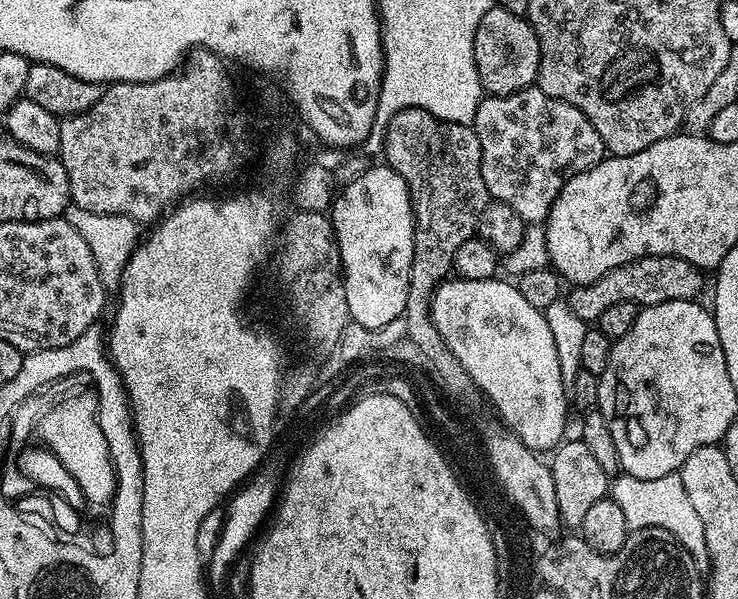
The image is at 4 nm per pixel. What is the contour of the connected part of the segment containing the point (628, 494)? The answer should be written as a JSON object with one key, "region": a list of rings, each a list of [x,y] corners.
{"region":[[[673,474],[662,478],[634,478],[617,475],[610,484],[610,498],[618,502],[622,514],[626,514],[629,529],[661,528],[676,539],[697,562],[707,561],[706,538],[702,530],[702,518],[698,518],[698,510],[690,506],[690,498],[686,498],[680,486],[679,475]]]}

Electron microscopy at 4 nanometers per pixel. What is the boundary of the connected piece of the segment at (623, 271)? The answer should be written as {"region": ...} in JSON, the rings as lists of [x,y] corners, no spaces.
{"region":[[[647,256],[646,258],[638,258],[634,262],[626,262],[626,266],[618,266],[614,270],[602,274],[602,278],[598,278],[594,282],[573,287],[569,296],[567,293],[566,302],[570,306],[570,310],[574,310],[574,314],[578,314],[578,318],[582,318],[585,322],[596,322],[609,306],[615,306],[617,302],[634,302],[638,306],[647,306],[658,302],[696,300],[699,297],[699,292],[704,288],[704,276],[705,273],[701,269],[682,258]]]}

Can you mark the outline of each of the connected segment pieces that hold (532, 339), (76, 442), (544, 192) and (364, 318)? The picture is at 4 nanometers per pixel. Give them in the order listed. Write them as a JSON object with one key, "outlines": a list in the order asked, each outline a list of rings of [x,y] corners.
{"outlines":[[[[449,278],[445,280],[444,283],[439,284],[432,291],[430,315],[434,326],[438,328],[438,334],[442,334],[446,346],[450,346],[450,350],[454,350],[454,358],[458,358],[458,362],[462,362],[466,374],[470,374],[470,378],[476,383],[476,387],[480,389],[486,400],[488,396],[489,402],[496,407],[497,414],[501,416],[497,417],[503,421],[508,431],[513,432],[533,452],[537,454],[548,454],[565,439],[566,433],[564,433],[564,427],[568,424],[568,412],[570,413],[570,396],[566,391],[566,385],[562,382],[562,370],[558,370],[558,354],[554,347],[554,337],[550,334],[550,326],[546,326],[546,318],[544,317],[543,311],[530,306],[530,302],[526,302],[526,298],[522,298],[522,294],[516,288],[515,283],[509,282],[507,279],[504,279],[505,281],[500,279],[462,280],[459,278]]],[[[92,380],[82,396],[72,398],[70,394],[60,396],[56,388],[52,388],[46,396],[21,396],[15,404],[34,414],[42,424],[44,432],[54,446],[48,446],[46,454],[56,460],[56,464],[70,474],[72,478],[80,480],[86,494],[98,502],[108,502],[110,510],[116,508],[116,472],[114,468],[114,450],[107,446],[106,436],[103,433],[103,420],[101,419],[100,380]]],[[[535,86],[505,96],[485,95],[476,111],[474,127],[482,146],[482,178],[486,182],[489,197],[506,202],[506,206],[522,214],[525,225],[543,224],[564,181],[574,174],[590,170],[606,156],[602,138],[598,138],[598,130],[590,126],[586,114],[558,98],[550,98]]],[[[370,166],[366,174],[354,178],[354,182],[343,185],[330,205],[332,229],[340,251],[340,267],[344,273],[346,306],[351,323],[377,328],[394,322],[404,315],[406,294],[410,286],[410,266],[414,262],[414,226],[412,199],[402,174],[387,166]]]]}

